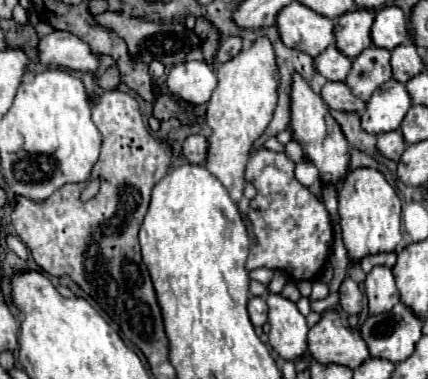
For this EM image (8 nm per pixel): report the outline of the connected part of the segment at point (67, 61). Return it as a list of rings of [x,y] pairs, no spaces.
[[[54,31],[40,39],[40,61],[46,65],[58,65],[72,71],[98,71],[100,55],[92,47],[68,31]]]

